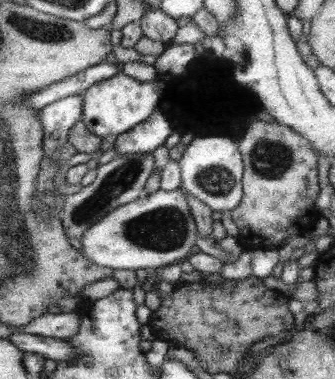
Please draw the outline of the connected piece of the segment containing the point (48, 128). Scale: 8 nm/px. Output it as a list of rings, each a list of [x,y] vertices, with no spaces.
[[[68,96],[37,112],[44,128],[46,158],[52,158],[60,144],[68,143],[68,132],[81,120],[83,96]]]

